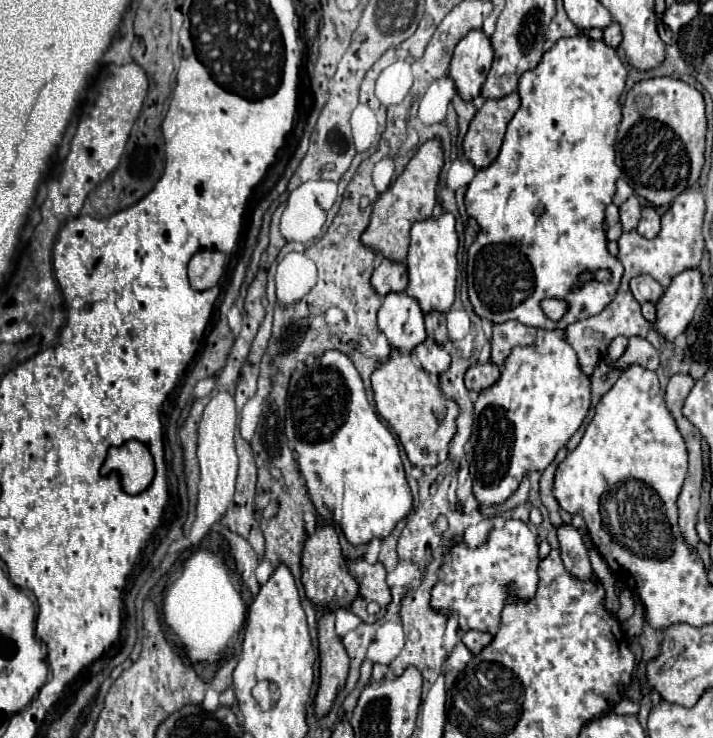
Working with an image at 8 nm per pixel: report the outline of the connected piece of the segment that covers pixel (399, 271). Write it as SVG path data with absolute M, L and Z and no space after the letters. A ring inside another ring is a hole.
M381 259L381 263L373 271L371 287L377 291L379 297L385 297L387 293L405 291L405 287L407 287L407 269L405 269L405 265L389 261L389 259Z

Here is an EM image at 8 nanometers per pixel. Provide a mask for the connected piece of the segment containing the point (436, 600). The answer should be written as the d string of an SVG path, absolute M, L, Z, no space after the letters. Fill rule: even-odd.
M507 519L501 529L493 529L489 539L479 549L457 543L439 571L439 583L433 589L431 605L447 615L457 615L459 629L463 631L477 629L495 635L499 629L501 611L509 597L519 601L529 601L535 597L539 583L537 551L535 535L523 521L517 519Z

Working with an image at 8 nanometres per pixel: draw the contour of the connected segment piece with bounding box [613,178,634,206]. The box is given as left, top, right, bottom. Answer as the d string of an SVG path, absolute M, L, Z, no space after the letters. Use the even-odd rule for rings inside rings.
M620 178L616 183L616 193L613 198L613 203L617 206L623 204L631 195L633 195L633 189L628 185L628 183Z

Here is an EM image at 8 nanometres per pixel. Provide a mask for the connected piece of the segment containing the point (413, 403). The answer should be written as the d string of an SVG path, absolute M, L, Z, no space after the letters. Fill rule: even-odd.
M397 353L379 365L373 375L373 395L379 415L395 429L409 461L415 467L435 467L447 459L449 441L455 435L455 421L459 407L455 401L443 397L439 385L431 383L427 371L413 363L413 355Z

